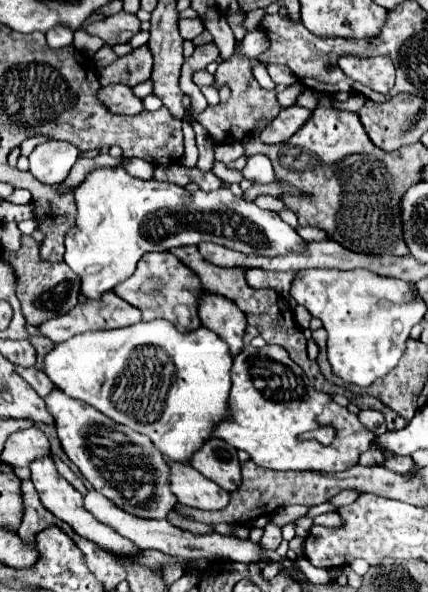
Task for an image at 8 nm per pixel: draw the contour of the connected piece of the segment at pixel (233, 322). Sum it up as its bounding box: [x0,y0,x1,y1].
[199,293,247,357]

